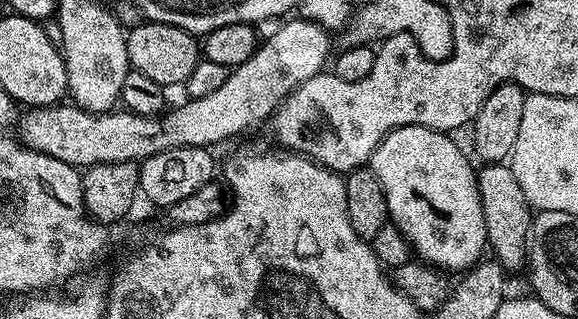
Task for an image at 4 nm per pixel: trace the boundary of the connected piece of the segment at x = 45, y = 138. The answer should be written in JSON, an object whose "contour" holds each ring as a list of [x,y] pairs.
{"contour":[[[292,17],[282,22],[278,33],[264,39],[256,48],[256,52],[242,65],[231,68],[226,82],[215,93],[206,97],[188,99],[177,111],[165,110],[159,115],[135,115],[127,109],[113,109],[96,115],[93,111],[83,111],[75,105],[53,105],[51,107],[33,107],[25,110],[18,119],[18,138],[30,149],[46,153],[58,161],[66,161],[66,165],[77,169],[87,169],[99,163],[136,163],[143,161],[154,153],[162,153],[175,147],[206,147],[212,143],[220,143],[223,139],[232,139],[260,122],[271,118],[281,101],[299,85],[310,81],[310,77],[321,74],[325,70],[324,62],[328,59],[328,50],[332,43],[329,32],[303,17]]]}

